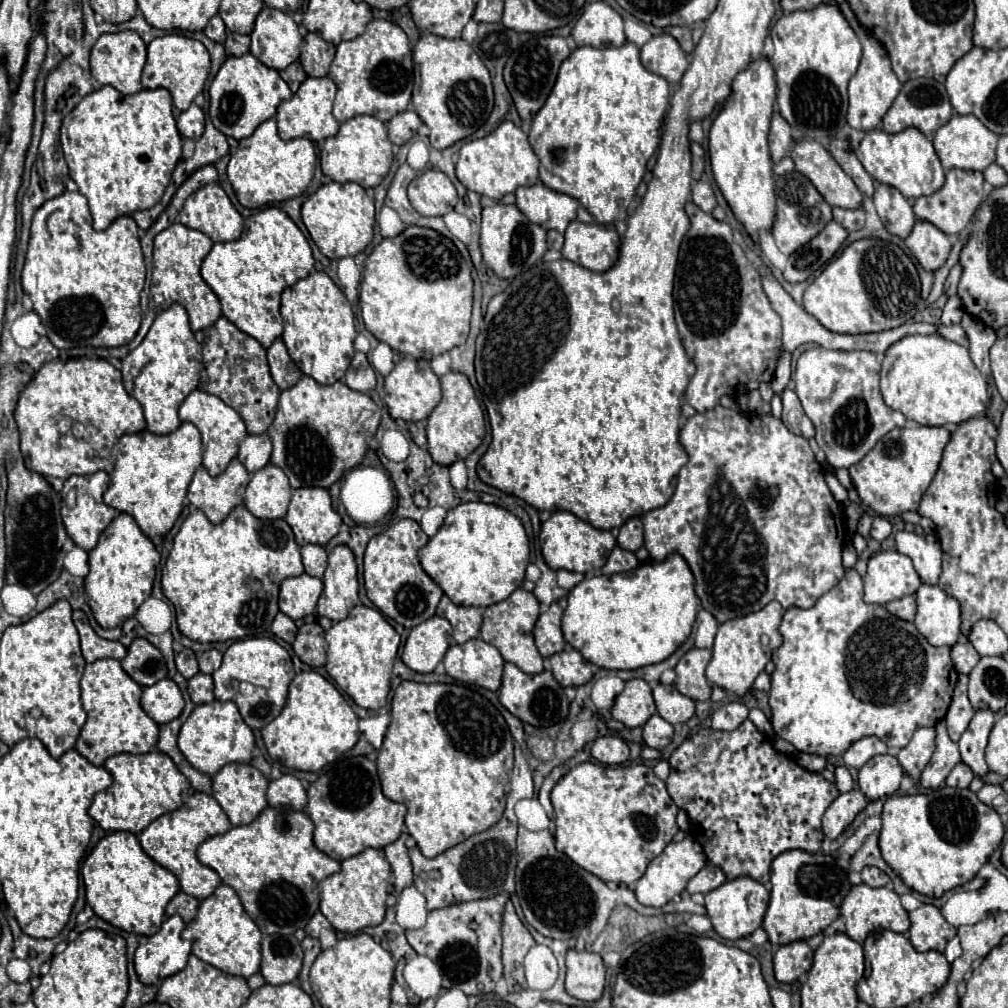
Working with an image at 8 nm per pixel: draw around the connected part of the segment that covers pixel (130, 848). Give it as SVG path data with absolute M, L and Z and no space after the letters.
M109 832L81 866L87 904L105 922L139 936L155 934L165 920L165 906L179 892L177 878L149 858L131 832Z

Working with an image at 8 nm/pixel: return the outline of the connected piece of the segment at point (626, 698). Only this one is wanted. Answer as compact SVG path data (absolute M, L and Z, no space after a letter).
M633 678L625 682L625 688L615 698L615 706L611 712L613 718L623 722L627 728L643 726L655 714L651 686L643 678Z

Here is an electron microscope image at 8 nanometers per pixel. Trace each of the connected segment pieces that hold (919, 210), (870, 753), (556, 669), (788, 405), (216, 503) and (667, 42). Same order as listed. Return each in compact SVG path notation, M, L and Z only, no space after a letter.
M949 170L943 188L933 192L931 196L921 196L913 204L913 212L917 218L931 222L945 234L957 234L973 222L975 210L983 202L983 174L973 170Z
M865 736L859 738L857 742L853 742L845 754L843 754L843 762L845 766L853 766L853 768L861 768L869 758L877 756L877 754L887 754L889 748L885 746L883 740L879 740L877 736Z
M575 648L553 654L551 672L561 686L583 686L593 678L591 664L585 662L581 652Z
M785 390L783 392L783 422L789 428L789 432L803 436L803 438L813 438L815 436L815 428L811 424L811 420L807 418L807 414L803 412L803 406L797 398L797 394L793 390Z
M233 458L219 476L209 476L205 468L199 468L191 480L187 498L195 508L203 510L213 524L221 524L227 514L243 502L249 478L251 474L237 458Z
M671 34L653 36L641 48L641 62L649 72L655 72L669 82L679 82L689 66L685 52Z

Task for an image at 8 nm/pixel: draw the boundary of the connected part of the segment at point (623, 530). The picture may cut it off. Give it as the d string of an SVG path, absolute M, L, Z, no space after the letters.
M639 516L629 518L621 528L619 528L619 536L617 536L617 544L625 550L637 552L643 546L643 524Z

